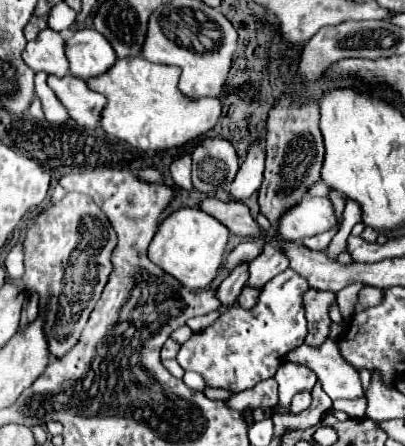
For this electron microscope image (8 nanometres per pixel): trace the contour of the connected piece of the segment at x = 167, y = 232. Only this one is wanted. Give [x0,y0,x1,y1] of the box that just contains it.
[148,208,228,290]

